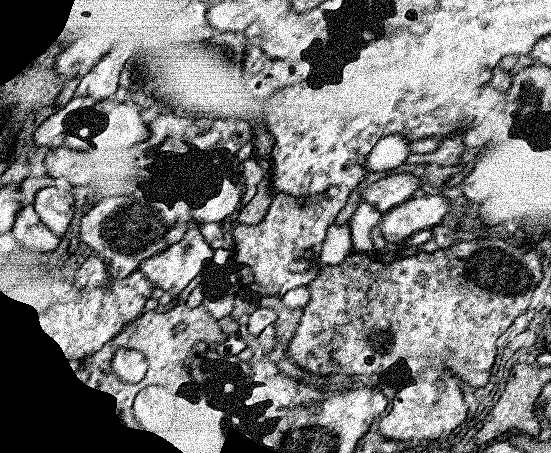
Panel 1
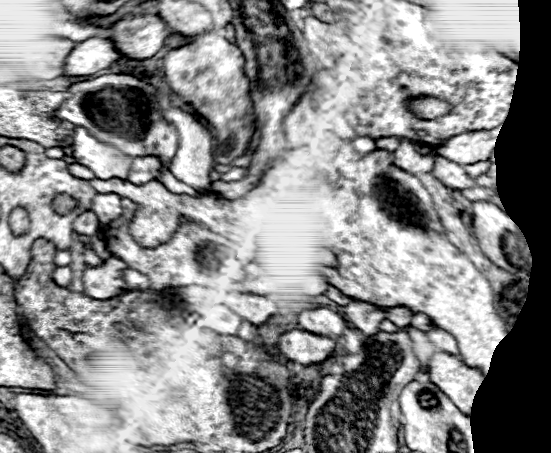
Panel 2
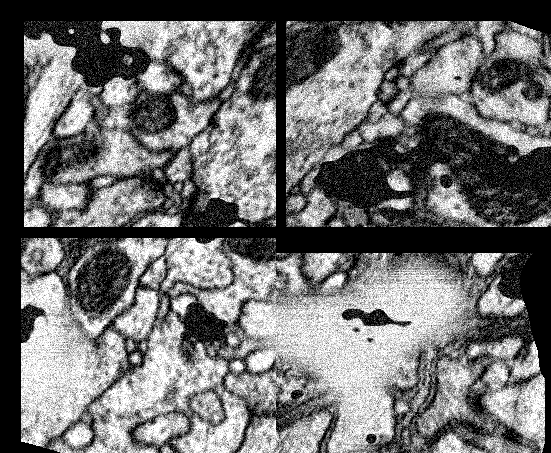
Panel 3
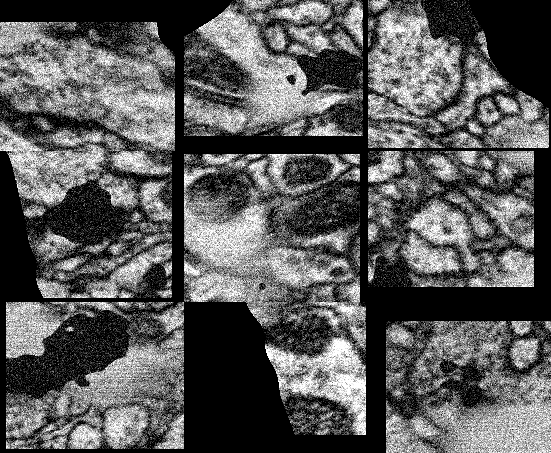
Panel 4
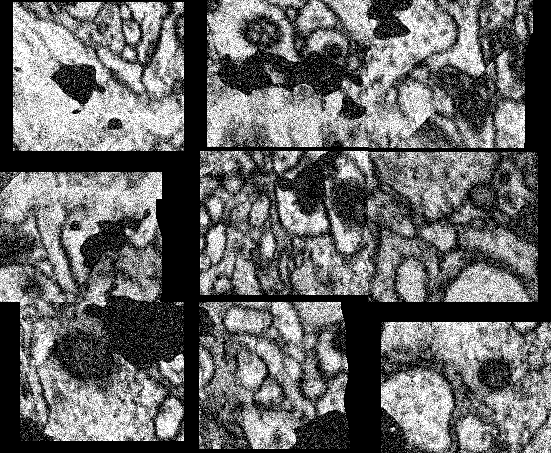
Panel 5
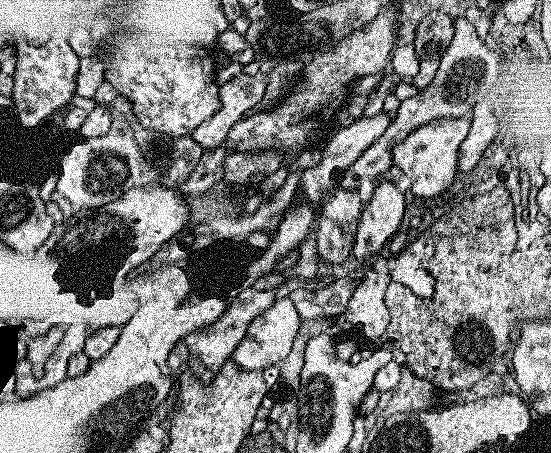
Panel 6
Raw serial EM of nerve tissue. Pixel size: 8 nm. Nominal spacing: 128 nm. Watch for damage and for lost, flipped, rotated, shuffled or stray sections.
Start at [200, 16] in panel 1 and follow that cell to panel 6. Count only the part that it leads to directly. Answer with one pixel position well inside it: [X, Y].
[98, 169]

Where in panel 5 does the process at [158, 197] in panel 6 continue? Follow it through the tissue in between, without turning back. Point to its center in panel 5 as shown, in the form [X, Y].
[25, 297]

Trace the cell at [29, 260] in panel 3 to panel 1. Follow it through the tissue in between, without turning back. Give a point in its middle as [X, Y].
[75, 169]

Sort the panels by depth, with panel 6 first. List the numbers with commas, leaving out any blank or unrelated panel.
6, 4, 5, 1, 2, 3

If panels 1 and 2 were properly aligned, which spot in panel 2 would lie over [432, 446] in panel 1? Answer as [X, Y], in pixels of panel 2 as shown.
[36, 452]

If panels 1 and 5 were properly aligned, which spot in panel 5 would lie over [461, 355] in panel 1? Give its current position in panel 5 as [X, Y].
[417, 343]

